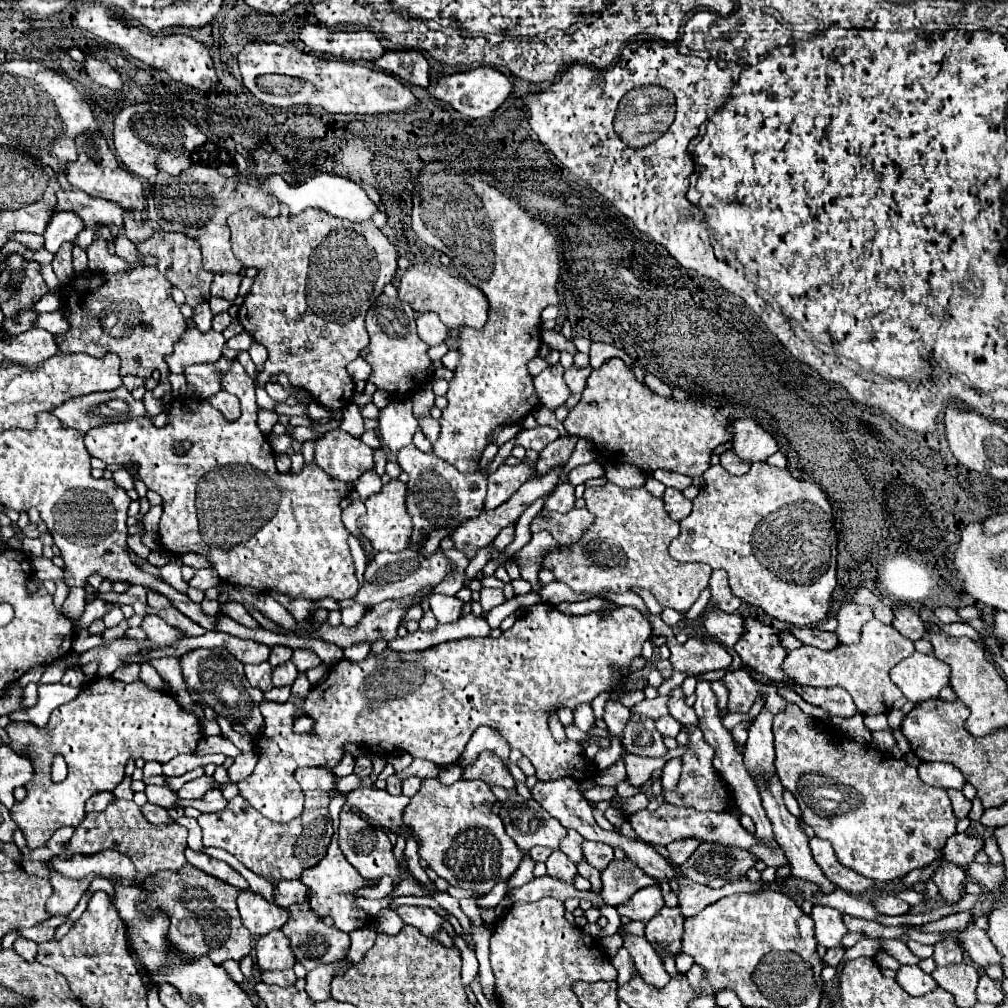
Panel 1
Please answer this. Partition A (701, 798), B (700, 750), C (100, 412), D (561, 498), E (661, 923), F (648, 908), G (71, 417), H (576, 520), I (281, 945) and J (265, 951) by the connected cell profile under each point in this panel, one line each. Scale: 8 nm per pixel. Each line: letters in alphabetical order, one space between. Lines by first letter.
A B
C G
D
E
F
H
I J

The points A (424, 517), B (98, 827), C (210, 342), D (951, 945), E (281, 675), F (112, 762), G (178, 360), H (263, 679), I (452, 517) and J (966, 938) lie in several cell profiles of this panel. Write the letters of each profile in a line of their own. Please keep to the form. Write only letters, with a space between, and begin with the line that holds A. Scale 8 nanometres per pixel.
A I
B
C G
D
E
F
H
J

